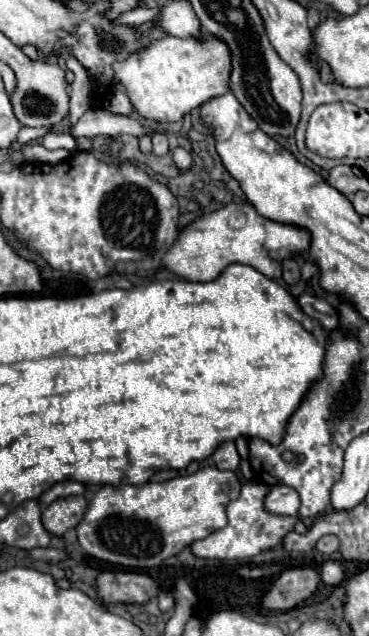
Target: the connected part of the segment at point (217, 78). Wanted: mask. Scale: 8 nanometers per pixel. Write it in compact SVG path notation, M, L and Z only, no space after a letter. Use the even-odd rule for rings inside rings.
M201 32L201 36L175 38L165 36L153 40L143 52L115 64L115 82L121 84L131 98L135 110L155 122L175 122L193 108L203 106L215 96L229 92L231 84L231 50L225 40Z

